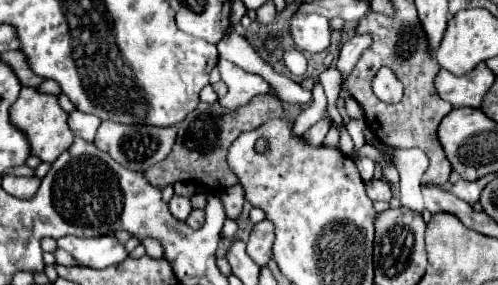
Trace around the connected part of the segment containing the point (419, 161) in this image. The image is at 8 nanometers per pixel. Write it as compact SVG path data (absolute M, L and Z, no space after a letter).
M374 134L368 140L368 144L386 150L392 156L394 166L400 174L400 202L402 202L402 206L422 212L424 210L424 200L422 200L422 194L420 194L420 188L422 188L420 178L428 168L426 154L420 148L410 148L410 150L390 148L384 142L380 142L380 138L374 136Z

